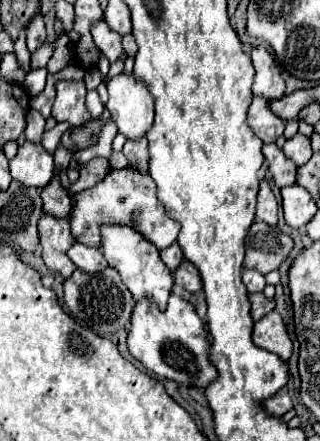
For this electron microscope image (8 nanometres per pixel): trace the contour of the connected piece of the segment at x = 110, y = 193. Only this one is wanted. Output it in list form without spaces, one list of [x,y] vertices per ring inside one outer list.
[[[111,169],[103,181],[95,187],[85,189],[81,193],[73,193],[73,211],[69,217],[71,233],[75,241],[81,245],[101,247],[101,227],[103,225],[125,225],[143,235],[149,243],[153,243],[159,251],[169,247],[179,233],[179,223],[169,219],[155,197],[155,183],[149,175],[141,175],[135,169]]]

